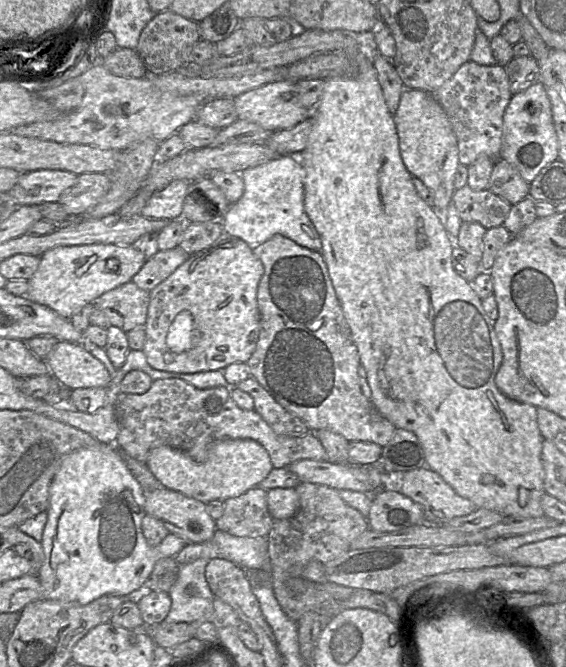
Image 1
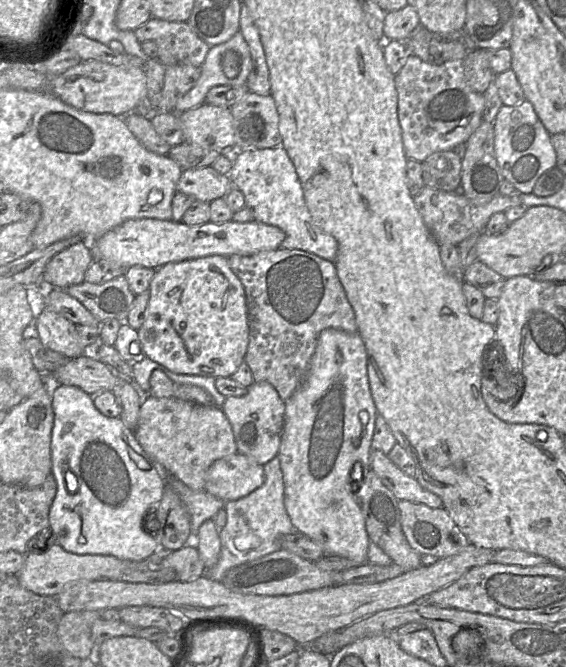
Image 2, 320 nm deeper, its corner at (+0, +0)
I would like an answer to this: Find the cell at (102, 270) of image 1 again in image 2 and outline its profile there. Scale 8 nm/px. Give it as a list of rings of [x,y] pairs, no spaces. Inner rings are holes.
[[[156,218],[129,219],[106,232],[98,239],[91,241],[95,259],[104,259],[124,269],[132,266],[143,266],[157,269],[167,263],[208,256],[231,257],[233,255],[250,256],[261,251],[281,248],[285,233],[270,225],[256,221],[238,223],[207,222],[198,226],[189,226],[182,221],[161,220]]]

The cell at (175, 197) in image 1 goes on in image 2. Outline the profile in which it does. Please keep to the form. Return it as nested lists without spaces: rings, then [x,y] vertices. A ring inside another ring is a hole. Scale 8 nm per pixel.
[[[208,166],[183,170],[177,183],[177,192],[210,203],[224,198],[233,187],[229,175],[222,175]]]

